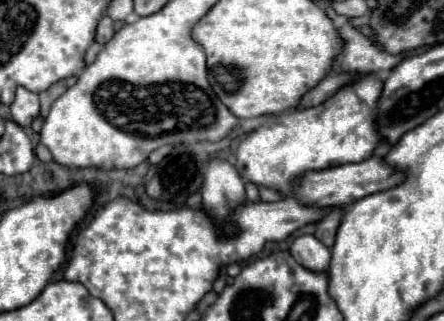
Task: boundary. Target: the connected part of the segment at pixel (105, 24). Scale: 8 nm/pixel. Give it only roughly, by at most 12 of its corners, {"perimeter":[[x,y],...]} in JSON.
{"perimeter":[[103,17],[97,27],[97,41],[105,43],[113,37],[113,19]]}

